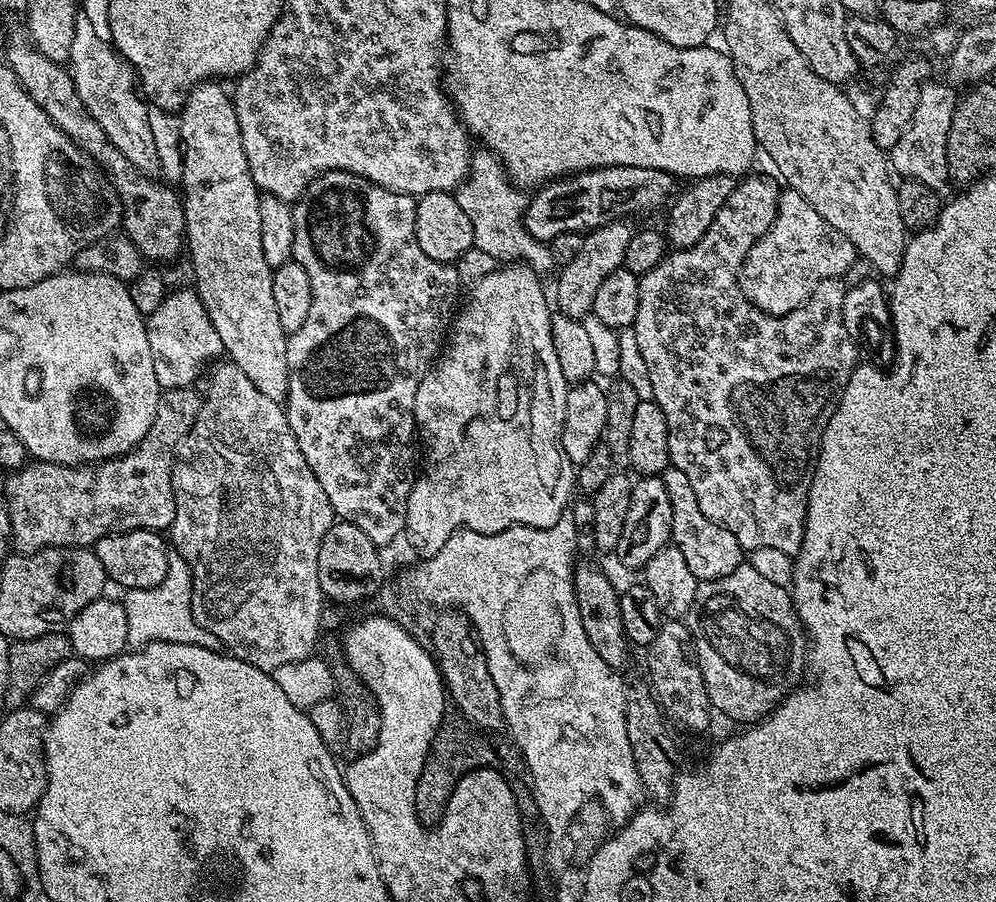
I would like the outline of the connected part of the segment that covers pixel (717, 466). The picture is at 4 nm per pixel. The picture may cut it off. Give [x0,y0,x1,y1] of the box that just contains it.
[631,175,858,558]

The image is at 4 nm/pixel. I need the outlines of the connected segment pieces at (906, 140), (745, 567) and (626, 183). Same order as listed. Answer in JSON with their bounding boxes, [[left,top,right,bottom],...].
[[890,78,958,190],[686,562,806,726],[522,166,677,242]]

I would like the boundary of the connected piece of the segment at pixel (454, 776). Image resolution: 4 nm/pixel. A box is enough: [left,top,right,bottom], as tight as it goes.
[419,710,496,800]

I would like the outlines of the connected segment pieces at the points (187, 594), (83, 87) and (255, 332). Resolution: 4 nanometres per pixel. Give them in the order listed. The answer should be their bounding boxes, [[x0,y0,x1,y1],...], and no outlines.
[[122,555,221,652],[66,12,160,175],[178,82,289,401]]

